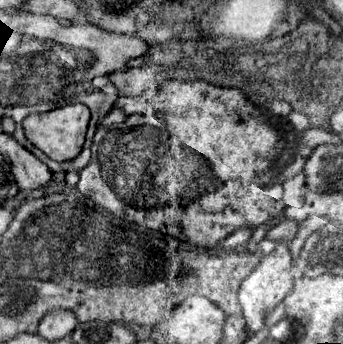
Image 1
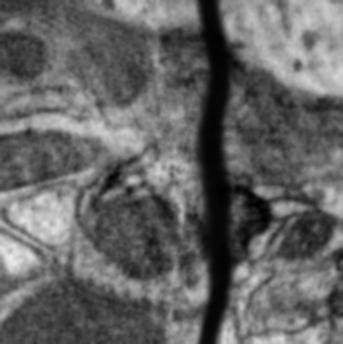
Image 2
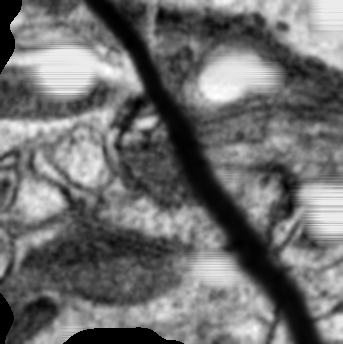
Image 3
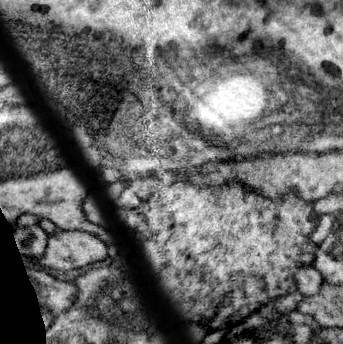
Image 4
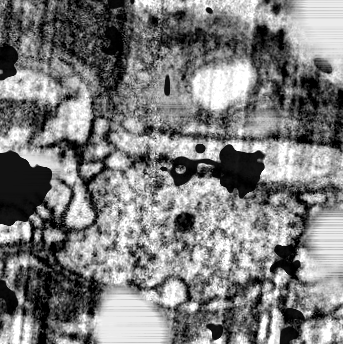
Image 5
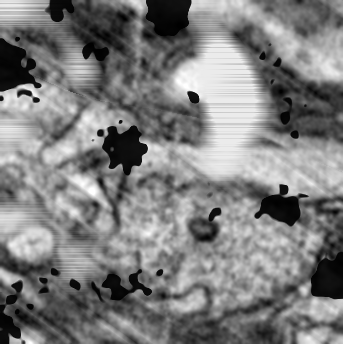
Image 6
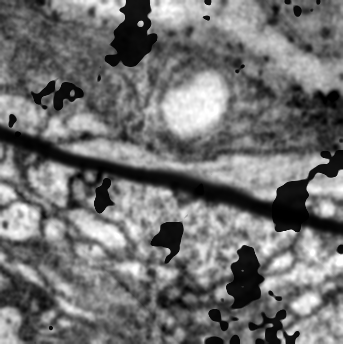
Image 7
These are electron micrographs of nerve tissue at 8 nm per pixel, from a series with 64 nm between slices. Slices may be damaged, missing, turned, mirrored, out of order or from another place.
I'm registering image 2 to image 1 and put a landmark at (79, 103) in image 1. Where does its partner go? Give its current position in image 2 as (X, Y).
(68, 179)

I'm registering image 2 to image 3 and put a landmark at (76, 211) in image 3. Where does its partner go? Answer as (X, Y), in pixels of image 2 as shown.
(53, 271)

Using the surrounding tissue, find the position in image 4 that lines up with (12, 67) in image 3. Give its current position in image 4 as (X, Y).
(19, 126)

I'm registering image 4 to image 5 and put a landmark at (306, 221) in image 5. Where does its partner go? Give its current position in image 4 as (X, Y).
(324, 232)

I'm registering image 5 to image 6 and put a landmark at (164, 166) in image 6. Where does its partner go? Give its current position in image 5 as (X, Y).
(143, 156)

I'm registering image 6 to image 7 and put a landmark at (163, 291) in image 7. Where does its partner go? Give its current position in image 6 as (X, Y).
(176, 325)

